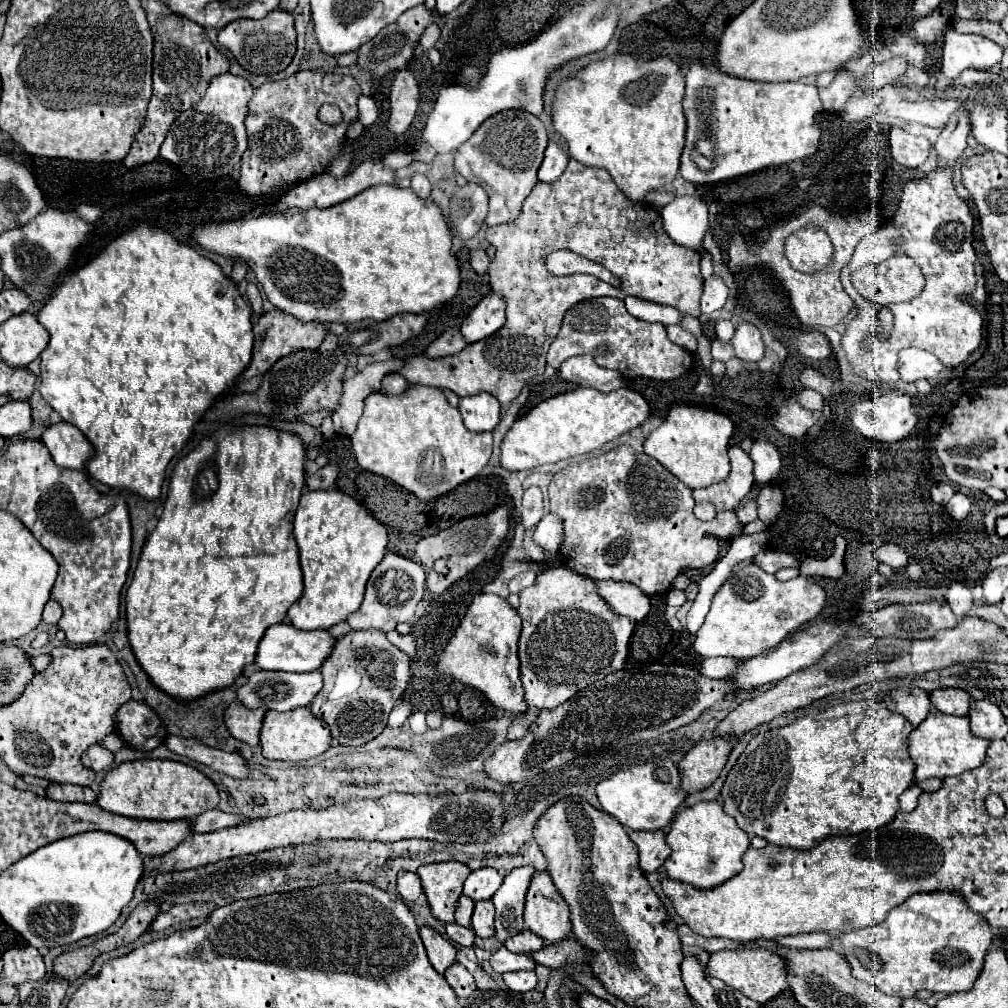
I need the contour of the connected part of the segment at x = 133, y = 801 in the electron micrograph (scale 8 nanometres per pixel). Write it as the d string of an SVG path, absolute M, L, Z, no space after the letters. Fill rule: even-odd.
M132 760L114 766L100 782L96 804L106 812L146 820L192 820L218 806L218 788L196 768L174 760Z

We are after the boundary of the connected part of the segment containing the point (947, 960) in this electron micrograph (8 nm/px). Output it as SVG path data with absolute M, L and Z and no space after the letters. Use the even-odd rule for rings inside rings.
M938 890L926 894L912 894L906 902L890 910L884 922L848 934L840 934L840 942L846 954L846 960L852 968L852 974L880 988L884 994L894 994L898 998L912 998L918 990L932 990L942 994L966 992L974 986L976 978L982 972L984 956L994 940L994 930L980 914L972 912L966 906L966 900L954 890Z

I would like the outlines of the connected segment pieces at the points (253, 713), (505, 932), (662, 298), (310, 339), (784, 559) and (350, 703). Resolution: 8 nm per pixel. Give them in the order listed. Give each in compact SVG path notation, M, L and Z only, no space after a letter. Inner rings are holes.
M238 700L234 704L228 706L226 710L226 726L230 730L230 734L236 740L242 740L250 746L258 746L258 738L260 738L260 726L262 720L266 716L266 708L256 708L250 710L246 706L242 706Z
M518 866L514 868L502 882L500 890L492 896L496 906L496 938L504 942L506 938L524 930L524 896L528 892L530 878L534 874L534 866Z
M570 160L564 174L558 180L538 182L534 186L532 194L524 200L522 214L514 222L488 228L486 238L496 248L496 254L488 268L488 276L490 276L492 290L498 290L506 298L506 306L508 306L506 324L498 332L494 332L490 338L468 344L462 352L452 354L452 356L442 356L442 358L430 358L426 354L408 356L404 360L402 370L398 370L398 374L402 374L408 382L448 388L456 392L460 398L472 396L478 392L490 392L502 404L508 404L520 394L520 390L526 386L528 380L544 374L546 352L562 326L564 314L582 300L600 298L600 296L624 300L628 296L634 296L634 298L650 300L656 304L668 304L686 316L694 316L694 318L700 316L700 296L704 290L704 280L700 274L700 254L696 250L686 250L670 242L668 234L662 228L660 212L648 206L646 202L628 200L618 190L618 186L614 186L614 180L604 168L584 166L576 160ZM560 248L572 250L608 268L614 276L622 280L620 290L588 274L574 274L566 278L556 278L554 274L550 274L544 266L544 260L550 252L560 250Z
M272 310L262 314L260 322L254 326L254 354L248 370L242 374L244 378L252 378L258 374L264 374L280 356L292 354L294 350L318 350L324 342L328 330L322 322L300 322L292 314L286 314L282 310Z
M760 552L754 562L758 562L758 566L770 574L778 572L780 568L798 568L798 560L786 552Z
M360 630L340 638L320 670L324 688L310 704L312 714L330 726L332 738L342 746L362 746L386 728L394 702L402 698L408 686L410 658L392 646L384 632Z

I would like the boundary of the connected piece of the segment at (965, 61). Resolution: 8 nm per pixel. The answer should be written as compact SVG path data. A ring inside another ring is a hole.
M948 30L944 36L944 54L942 54L941 72L954 80L964 70L990 70L1002 58L1002 48L978 34L958 34Z

